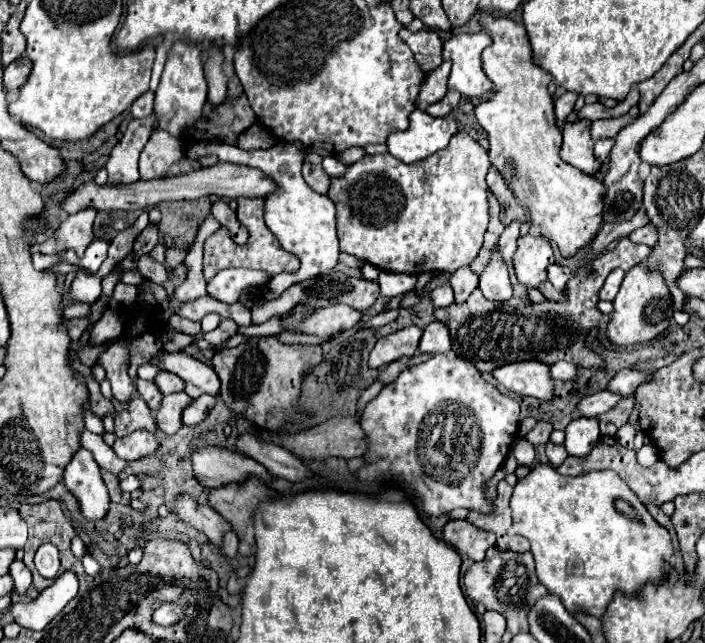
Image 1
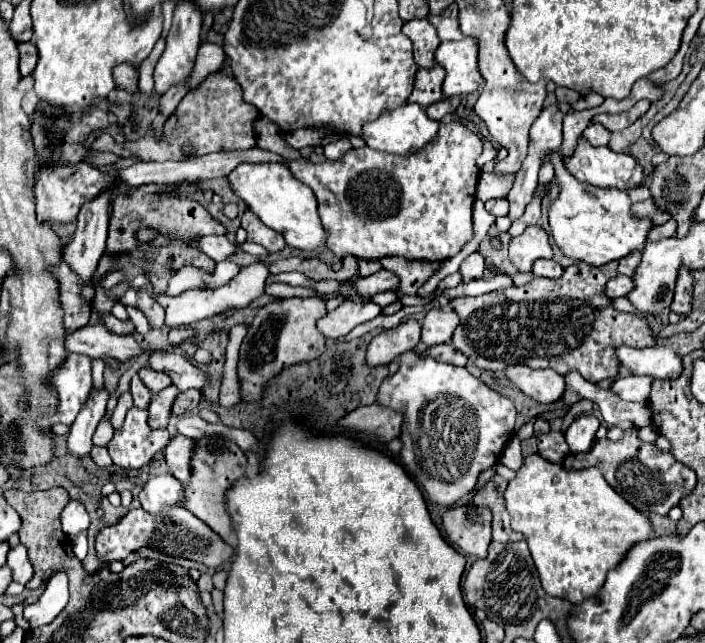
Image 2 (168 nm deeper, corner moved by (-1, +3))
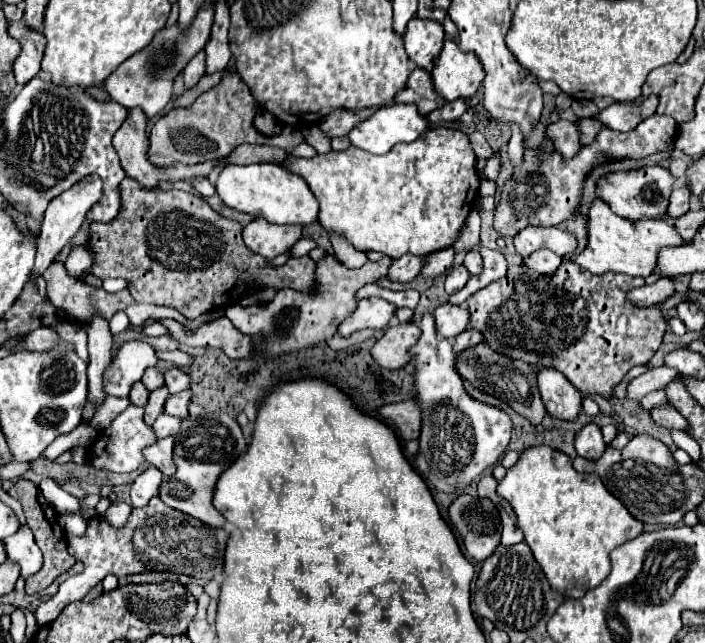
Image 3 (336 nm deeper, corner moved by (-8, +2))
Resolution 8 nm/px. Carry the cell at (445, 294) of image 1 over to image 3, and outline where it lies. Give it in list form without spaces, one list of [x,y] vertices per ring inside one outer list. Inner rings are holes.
[[[454,265],[454,267],[450,269],[450,273],[446,275],[446,293],[452,295],[452,293],[460,291],[460,289],[466,285],[468,279],[470,279],[468,269],[466,269],[464,265]]]

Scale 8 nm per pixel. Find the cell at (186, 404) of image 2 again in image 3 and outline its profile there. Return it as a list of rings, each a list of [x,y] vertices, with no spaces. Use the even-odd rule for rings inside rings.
[[[182,391],[176,395],[170,395],[168,401],[164,403],[164,413],[172,415],[172,417],[188,417],[188,403],[190,403],[190,391]]]

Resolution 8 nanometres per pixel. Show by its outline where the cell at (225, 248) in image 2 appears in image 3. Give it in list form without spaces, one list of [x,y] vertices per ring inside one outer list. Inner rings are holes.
[[[301,238],[292,247],[292,257],[302,257],[307,255],[315,247],[317,247],[317,244],[313,239]]]

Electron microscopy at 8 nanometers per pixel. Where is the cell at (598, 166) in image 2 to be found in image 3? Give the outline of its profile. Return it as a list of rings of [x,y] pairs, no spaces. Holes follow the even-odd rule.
[[[646,167],[630,173],[612,173],[598,181],[598,195],[610,205],[610,209],[630,221],[638,219],[664,219],[670,203],[672,185],[676,177],[664,167]]]

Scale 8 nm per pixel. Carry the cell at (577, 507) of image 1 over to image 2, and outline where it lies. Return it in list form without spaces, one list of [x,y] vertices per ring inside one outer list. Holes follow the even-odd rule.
[[[539,454],[525,458],[515,480],[511,480],[505,490],[505,504],[511,514],[511,528],[521,532],[529,544],[531,558],[537,566],[545,592],[573,604],[581,604],[589,596],[595,596],[597,590],[603,588],[607,572],[617,568],[633,544],[653,538],[653,524],[649,516],[637,512],[637,508],[631,504],[625,504],[625,500],[621,500],[621,496],[617,496],[617,492],[605,484],[605,478],[601,472],[597,472],[597,468],[565,470],[561,464],[547,462]]]

